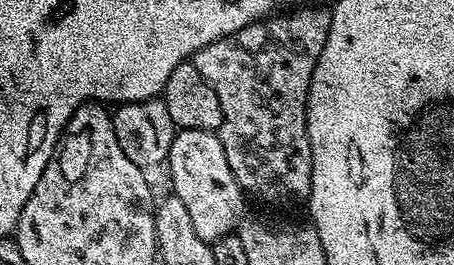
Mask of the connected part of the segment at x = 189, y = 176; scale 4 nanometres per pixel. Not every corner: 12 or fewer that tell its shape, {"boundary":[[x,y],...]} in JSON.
{"boundary":[[174,131],[168,168],[199,238],[230,235],[247,197],[217,132]]}

